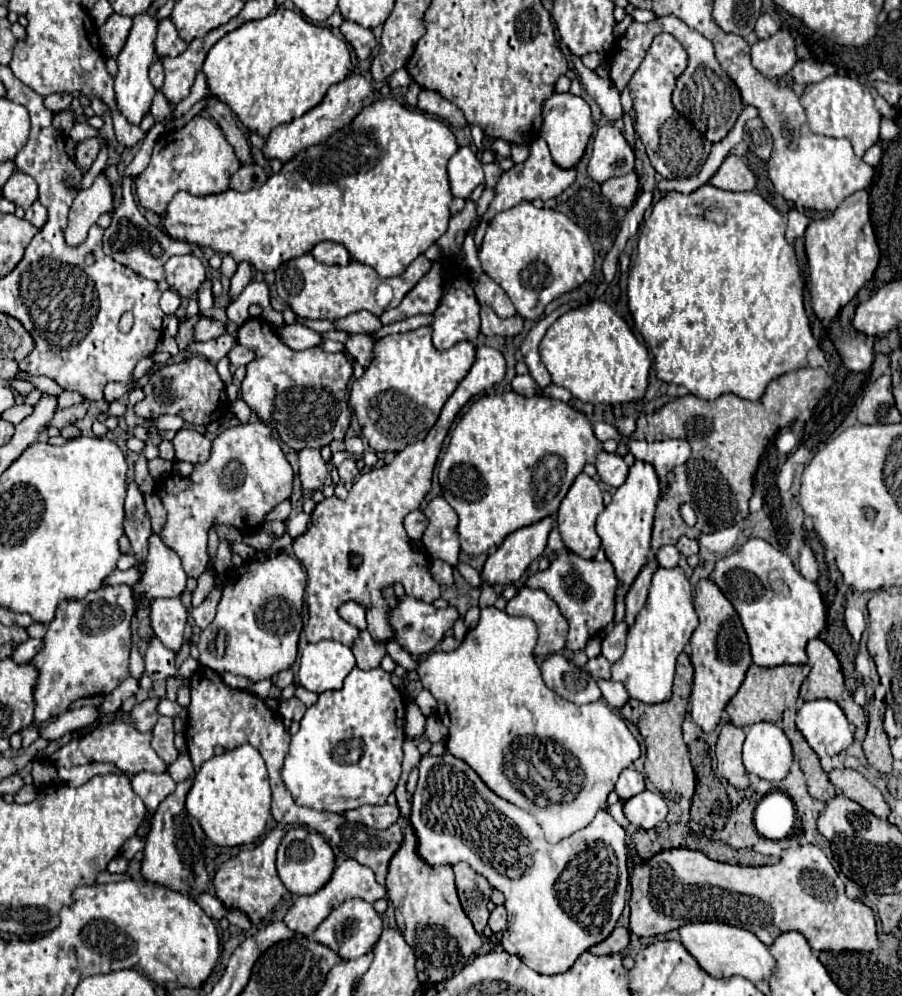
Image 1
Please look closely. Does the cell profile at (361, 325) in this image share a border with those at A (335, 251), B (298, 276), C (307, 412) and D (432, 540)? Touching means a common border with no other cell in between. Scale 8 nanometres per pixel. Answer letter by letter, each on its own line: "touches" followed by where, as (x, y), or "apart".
A: apart
B: touches (356, 312)
C: apart
D: apart

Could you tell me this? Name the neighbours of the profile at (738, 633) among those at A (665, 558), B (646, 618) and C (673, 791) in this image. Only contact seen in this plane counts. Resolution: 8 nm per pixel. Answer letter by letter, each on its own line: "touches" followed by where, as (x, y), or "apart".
A: apart
B: touches (696, 616)
C: touches (692, 683)

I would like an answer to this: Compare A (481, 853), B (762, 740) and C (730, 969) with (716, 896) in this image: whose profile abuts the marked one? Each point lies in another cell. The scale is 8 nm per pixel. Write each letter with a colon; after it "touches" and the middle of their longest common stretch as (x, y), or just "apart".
A: touches (629, 878)
B: touches (787, 774)
C: touches (732, 926)

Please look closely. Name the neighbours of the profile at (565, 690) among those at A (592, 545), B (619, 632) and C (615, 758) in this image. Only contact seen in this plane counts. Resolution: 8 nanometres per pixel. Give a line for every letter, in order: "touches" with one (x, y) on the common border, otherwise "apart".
A: apart
B: apart
C: touches (561, 696)

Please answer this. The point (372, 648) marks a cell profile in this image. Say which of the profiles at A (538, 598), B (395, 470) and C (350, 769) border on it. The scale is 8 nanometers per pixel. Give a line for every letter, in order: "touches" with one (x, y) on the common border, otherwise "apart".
A: apart
B: touches (373, 638)
C: touches (368, 669)

